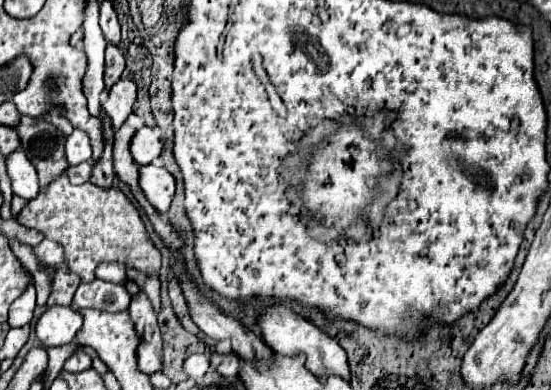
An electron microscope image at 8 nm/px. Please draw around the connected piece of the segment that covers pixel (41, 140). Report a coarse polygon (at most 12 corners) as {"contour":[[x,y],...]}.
{"contour":[[20,116],[24,154],[48,186],[68,168],[64,134],[48,120]]}

